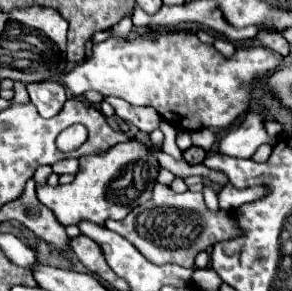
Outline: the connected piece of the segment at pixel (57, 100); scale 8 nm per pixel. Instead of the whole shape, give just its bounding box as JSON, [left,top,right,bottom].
[28,81,66,115]

